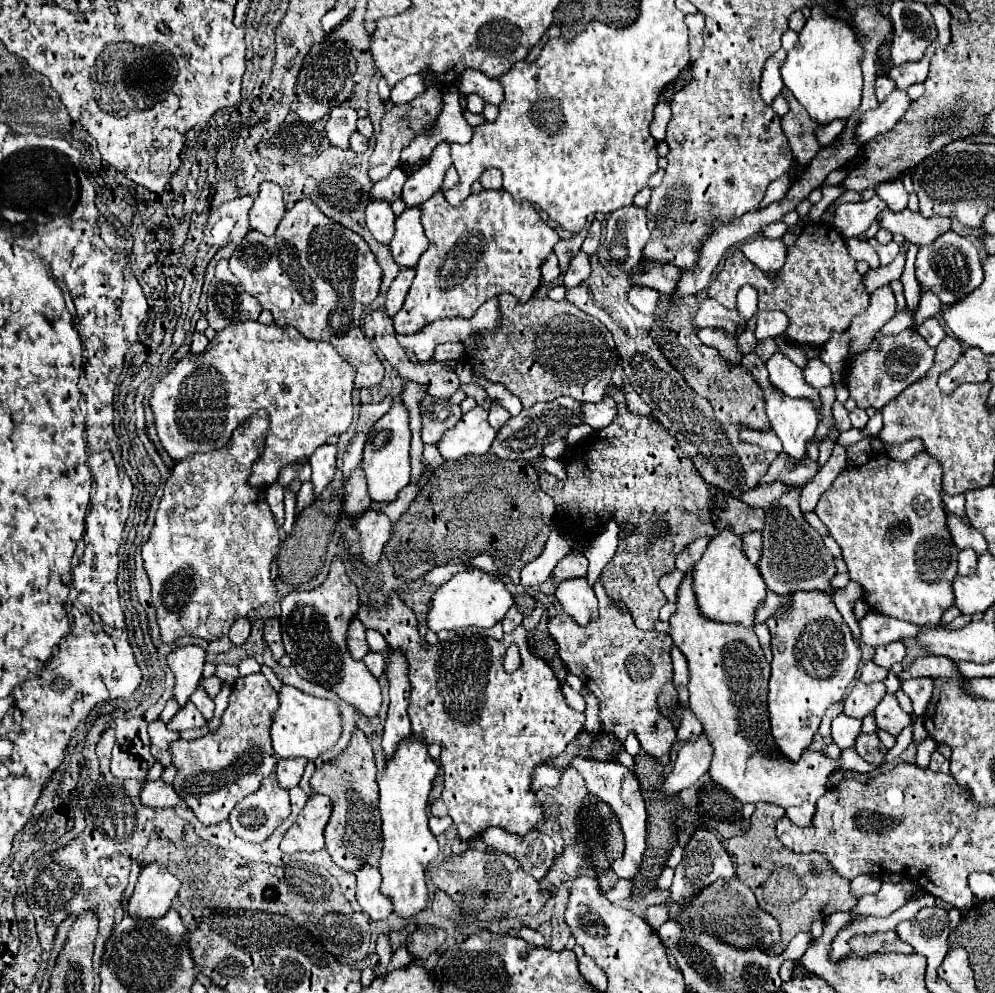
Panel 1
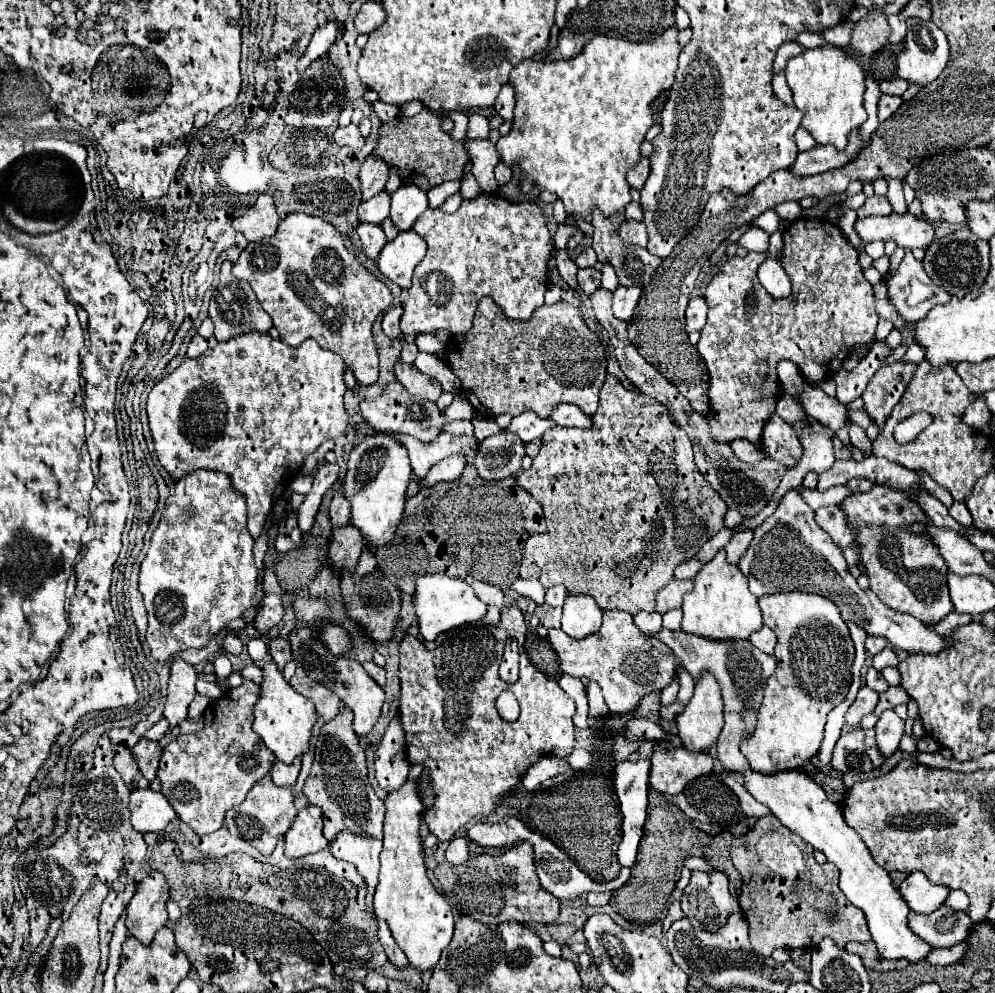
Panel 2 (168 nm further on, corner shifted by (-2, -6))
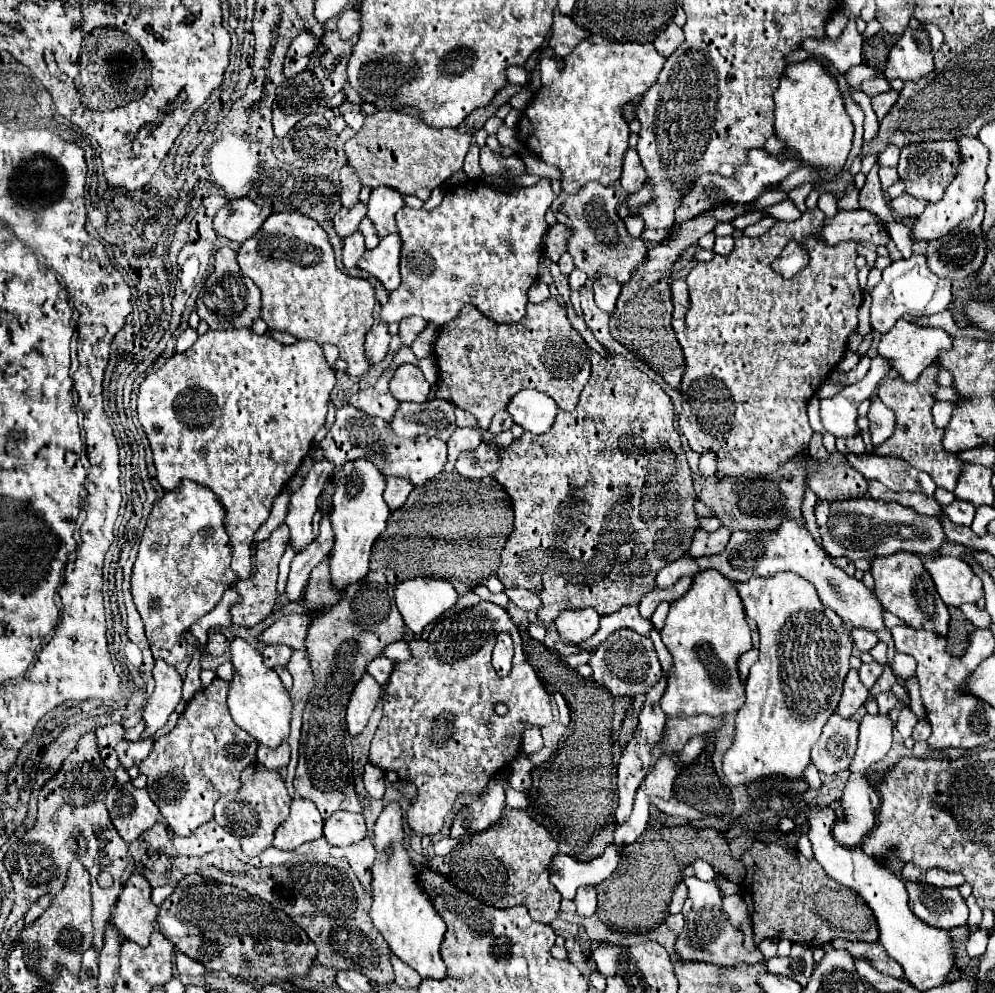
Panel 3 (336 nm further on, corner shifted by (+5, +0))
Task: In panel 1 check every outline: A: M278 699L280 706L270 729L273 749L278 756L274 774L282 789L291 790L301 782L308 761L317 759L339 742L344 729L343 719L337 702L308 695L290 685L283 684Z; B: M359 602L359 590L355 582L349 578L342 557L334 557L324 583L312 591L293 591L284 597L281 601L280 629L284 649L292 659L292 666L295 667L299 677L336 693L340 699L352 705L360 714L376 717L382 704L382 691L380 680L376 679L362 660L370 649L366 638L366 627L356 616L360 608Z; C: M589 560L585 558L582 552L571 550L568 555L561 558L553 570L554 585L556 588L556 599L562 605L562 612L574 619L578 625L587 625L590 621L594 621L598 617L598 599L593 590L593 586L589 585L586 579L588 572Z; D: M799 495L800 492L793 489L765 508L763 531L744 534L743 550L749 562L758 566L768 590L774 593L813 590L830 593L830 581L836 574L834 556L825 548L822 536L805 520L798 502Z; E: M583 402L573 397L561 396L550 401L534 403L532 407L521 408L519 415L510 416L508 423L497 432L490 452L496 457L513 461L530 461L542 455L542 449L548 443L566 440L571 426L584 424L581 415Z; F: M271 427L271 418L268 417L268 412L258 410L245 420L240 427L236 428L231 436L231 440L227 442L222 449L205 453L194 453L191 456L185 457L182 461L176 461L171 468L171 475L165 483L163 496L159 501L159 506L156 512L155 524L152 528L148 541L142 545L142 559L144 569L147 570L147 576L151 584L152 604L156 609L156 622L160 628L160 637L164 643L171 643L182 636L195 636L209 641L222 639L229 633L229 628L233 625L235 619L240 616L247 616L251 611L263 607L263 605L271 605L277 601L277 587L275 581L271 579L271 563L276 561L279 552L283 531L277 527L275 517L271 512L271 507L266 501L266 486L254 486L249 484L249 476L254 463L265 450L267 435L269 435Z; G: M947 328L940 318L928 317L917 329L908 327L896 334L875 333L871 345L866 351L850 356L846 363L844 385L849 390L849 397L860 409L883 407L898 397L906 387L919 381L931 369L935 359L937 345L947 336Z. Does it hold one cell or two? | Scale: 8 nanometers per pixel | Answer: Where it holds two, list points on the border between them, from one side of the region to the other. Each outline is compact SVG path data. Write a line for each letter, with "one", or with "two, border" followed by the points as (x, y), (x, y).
A: two, border (278, 758), (303, 756), (308, 760)
B: two, border (356, 616), (348, 624), (346, 646), (349, 653), (355, 659), (361, 660)
C: two, border (585, 577), (568, 578), (562, 580), (557, 586)
D: two, border (761, 532), (762, 549), (758, 565)
E: one
F: one
G: two, border (914, 329), (924, 339), (935, 348)

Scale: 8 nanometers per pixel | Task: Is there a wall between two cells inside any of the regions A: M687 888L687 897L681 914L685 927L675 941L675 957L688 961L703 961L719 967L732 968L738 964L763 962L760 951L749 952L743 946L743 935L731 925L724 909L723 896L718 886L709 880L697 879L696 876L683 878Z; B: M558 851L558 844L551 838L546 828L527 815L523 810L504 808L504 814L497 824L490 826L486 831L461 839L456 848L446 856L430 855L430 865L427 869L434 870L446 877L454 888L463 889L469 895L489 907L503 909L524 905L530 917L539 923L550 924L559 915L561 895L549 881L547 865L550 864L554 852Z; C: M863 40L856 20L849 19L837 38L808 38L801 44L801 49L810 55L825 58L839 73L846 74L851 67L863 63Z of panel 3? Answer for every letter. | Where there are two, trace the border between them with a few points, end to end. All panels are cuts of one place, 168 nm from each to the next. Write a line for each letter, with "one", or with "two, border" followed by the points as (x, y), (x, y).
A: one
B: one
C: one

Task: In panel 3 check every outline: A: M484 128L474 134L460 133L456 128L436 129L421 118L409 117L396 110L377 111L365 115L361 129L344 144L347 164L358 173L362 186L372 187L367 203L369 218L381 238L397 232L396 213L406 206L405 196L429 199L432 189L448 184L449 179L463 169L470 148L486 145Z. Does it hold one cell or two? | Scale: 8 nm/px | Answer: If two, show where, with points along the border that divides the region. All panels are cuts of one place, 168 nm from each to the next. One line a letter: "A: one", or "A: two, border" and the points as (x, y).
A: two, border (372, 188), (387, 185), (395, 188), (404, 196)

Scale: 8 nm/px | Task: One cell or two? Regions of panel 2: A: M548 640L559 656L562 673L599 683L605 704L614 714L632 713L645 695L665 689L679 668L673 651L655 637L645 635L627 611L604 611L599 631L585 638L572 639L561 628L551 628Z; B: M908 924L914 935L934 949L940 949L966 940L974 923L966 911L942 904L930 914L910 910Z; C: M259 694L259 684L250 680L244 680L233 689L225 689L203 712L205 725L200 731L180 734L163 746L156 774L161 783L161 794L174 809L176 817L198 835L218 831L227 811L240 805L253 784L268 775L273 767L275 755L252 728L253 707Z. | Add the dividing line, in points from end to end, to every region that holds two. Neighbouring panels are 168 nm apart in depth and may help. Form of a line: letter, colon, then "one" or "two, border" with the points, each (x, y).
A: one
B: one
C: one

